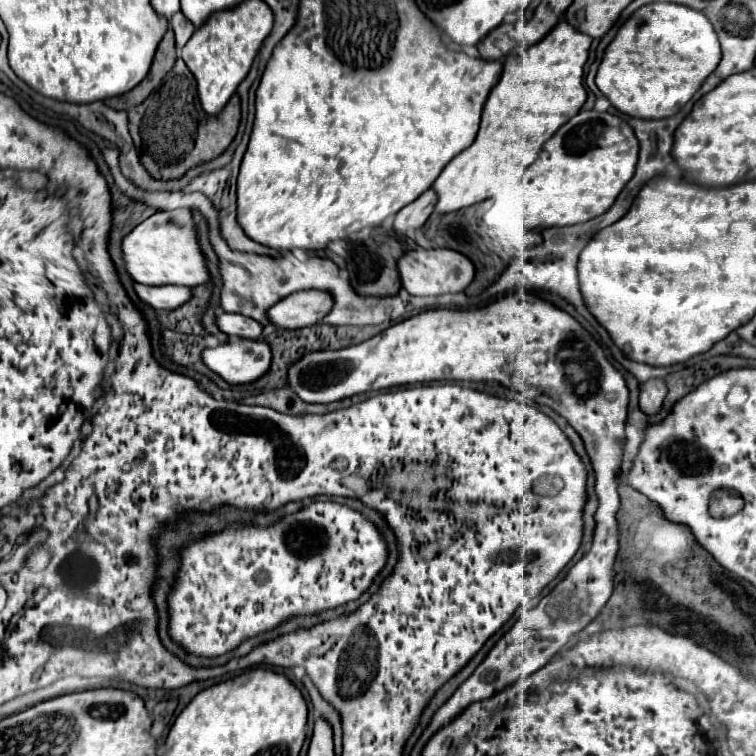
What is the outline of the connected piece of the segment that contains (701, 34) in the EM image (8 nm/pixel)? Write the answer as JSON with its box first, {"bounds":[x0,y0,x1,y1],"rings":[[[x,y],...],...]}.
{"bounds":[595,2,719,120],"rings":[[[653,2],[635,10],[619,28],[613,42],[605,48],[595,84],[619,112],[643,120],[659,120],[677,114],[719,62],[717,34],[701,12]]]}

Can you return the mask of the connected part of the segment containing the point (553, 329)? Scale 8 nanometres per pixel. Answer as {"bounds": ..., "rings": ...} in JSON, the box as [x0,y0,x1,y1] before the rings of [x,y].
{"bounds":[287,287,629,750],"rings":[[[517,287],[513,291],[511,288],[508,289],[507,293],[498,295],[493,300],[490,301],[486,305],[478,308],[468,308],[468,309],[442,309],[437,308],[435,310],[427,310],[427,312],[421,312],[421,314],[417,314],[417,316],[413,316],[413,318],[409,318],[409,320],[403,320],[403,322],[399,322],[399,324],[393,324],[391,328],[387,328],[385,332],[381,332],[381,334],[377,334],[377,338],[371,338],[371,340],[367,340],[367,342],[361,342],[361,344],[357,344],[357,346],[349,346],[349,348],[343,348],[343,350],[317,350],[317,352],[309,352],[309,354],[305,354],[303,358],[299,358],[299,360],[295,360],[291,366],[289,366],[289,372],[287,372],[287,384],[289,384],[289,388],[301,398],[301,400],[305,400],[305,402],[321,402],[321,404],[327,404],[327,402],[335,402],[339,400],[343,400],[343,398],[349,398],[349,396],[353,396],[353,394],[361,394],[364,392],[369,391],[379,391],[379,390],[387,390],[395,387],[403,387],[405,384],[422,384],[424,382],[433,382],[433,381],[454,381],[454,382],[462,382],[467,380],[467,382],[487,382],[487,381],[495,381],[499,382],[503,386],[507,388],[513,388],[513,390],[517,390],[519,394],[524,396],[524,401],[526,403],[532,403],[535,405],[547,405],[551,406],[557,414],[561,414],[561,416],[565,416],[567,418],[567,422],[579,432],[579,436],[583,438],[583,442],[585,442],[585,448],[587,448],[587,454],[589,454],[589,458],[591,458],[591,464],[593,464],[593,468],[595,468],[595,474],[597,474],[597,480],[595,480],[595,490],[597,490],[597,496],[599,496],[599,508],[597,508],[597,514],[595,514],[595,520],[597,520],[597,526],[595,526],[595,536],[593,536],[593,546],[591,546],[591,550],[567,572],[567,576],[565,576],[565,580],[561,580],[551,592],[549,592],[549,596],[545,596],[541,602],[539,602],[539,606],[537,608],[533,608],[533,610],[529,610],[527,612],[527,616],[525,616],[525,620],[522,620],[522,616],[519,617],[515,624],[512,626],[511,630],[503,634],[501,639],[493,648],[491,648],[491,652],[485,656],[485,660],[475,668],[475,672],[453,692],[453,696],[433,714],[433,718],[431,718],[431,722],[427,724],[427,732],[425,732],[425,736],[421,738],[421,744],[417,744],[419,746],[419,750],[421,750],[421,746],[423,746],[423,742],[437,730],[437,728],[441,728],[441,726],[445,726],[447,722],[449,722],[449,718],[453,718],[455,714],[459,714],[459,710],[463,710],[463,708],[467,708],[471,702],[477,702],[477,700],[485,700],[485,698],[489,698],[489,696],[493,696],[495,692],[499,692],[503,686],[507,686],[507,684],[511,684],[511,682],[515,682],[515,680],[519,680],[519,678],[525,678],[525,676],[531,676],[533,672],[537,672],[541,666],[545,666],[551,658],[553,658],[553,654],[557,654],[557,652],[561,652],[563,648],[565,648],[565,644],[569,642],[569,638],[573,636],[573,634],[577,634],[577,632],[581,632],[597,614],[599,614],[599,610],[605,606],[605,602],[609,600],[609,596],[611,596],[611,592],[613,592],[613,576],[615,576],[615,572],[613,572],[613,564],[615,564],[615,558],[617,558],[617,552],[619,552],[619,528],[617,528],[617,512],[619,512],[619,506],[621,506],[621,498],[619,498],[619,492],[617,492],[617,486],[619,486],[619,474],[621,474],[621,462],[623,462],[623,446],[625,446],[625,422],[627,422],[627,404],[629,404],[629,390],[627,390],[627,386],[625,386],[625,380],[623,380],[623,376],[605,360],[605,354],[603,354],[603,350],[599,348],[599,344],[591,338],[591,334],[585,330],[585,328],[581,328],[581,324],[575,320],[575,318],[571,318],[569,314],[565,314],[563,310],[557,310],[553,304],[549,304],[549,302],[545,302],[545,300],[541,300],[539,296],[535,296],[535,294],[527,294],[527,289],[525,287]]]}

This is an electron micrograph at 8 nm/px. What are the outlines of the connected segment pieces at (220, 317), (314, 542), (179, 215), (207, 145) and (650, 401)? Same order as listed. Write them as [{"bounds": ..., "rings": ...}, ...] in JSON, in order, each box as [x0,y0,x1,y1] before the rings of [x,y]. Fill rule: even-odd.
[{"bounds":[215,312,263,338],"rings":[[[217,312],[215,324],[221,332],[235,338],[259,338],[263,326],[247,316],[241,314],[229,314],[229,312]]]},{"bounds":[168,500,389,658],"rings":[[[317,500],[313,504],[309,504],[307,508],[295,512],[295,514],[287,514],[285,518],[277,520],[275,524],[269,526],[257,526],[257,524],[243,524],[243,526],[227,526],[221,532],[207,532],[203,538],[199,540],[189,540],[180,550],[180,567],[177,571],[176,584],[168,594],[169,607],[169,633],[171,638],[187,652],[187,654],[195,654],[201,658],[219,658],[235,648],[239,648],[241,642],[245,642],[247,638],[259,636],[263,632],[269,632],[273,628],[277,628],[279,624],[283,624],[287,618],[293,616],[313,616],[313,614],[321,614],[323,610],[333,610],[337,606],[345,606],[347,602],[357,600],[361,594],[365,594],[369,590],[369,586],[375,582],[377,574],[385,568],[387,558],[389,558],[389,550],[387,550],[387,542],[383,538],[383,534],[379,532],[379,528],[361,512],[351,510],[345,504],[333,502],[333,500]]]},{"bounds":[123,210,209,286],"rings":[[[171,210],[171,212],[155,212],[141,224],[137,224],[123,240],[123,264],[125,272],[137,284],[147,286],[199,286],[209,280],[209,272],[205,268],[201,250],[195,244],[195,228],[191,220],[191,210]]]},{"bounds":[129,58,241,180],"rings":[[[179,58],[163,84],[139,106],[129,110],[129,134],[145,170],[155,180],[179,180],[187,170],[221,156],[237,134],[241,104],[235,94],[219,116],[207,116],[197,100],[195,78]]]},{"bounds":[639,380,667,416],"rings":[[[663,380],[645,382],[643,388],[641,388],[641,396],[639,396],[641,410],[649,416],[659,414],[661,406],[663,406],[663,400],[665,400],[665,394],[667,394],[667,386],[665,386]]]}]

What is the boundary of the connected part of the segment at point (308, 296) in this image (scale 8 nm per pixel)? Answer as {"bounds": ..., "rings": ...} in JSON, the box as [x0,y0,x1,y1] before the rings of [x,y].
{"bounds":[267,290,331,330],"rings":[[[301,290],[299,294],[291,294],[283,300],[279,300],[277,304],[273,304],[267,310],[267,320],[283,330],[297,330],[297,328],[305,328],[305,326],[313,326],[317,322],[321,322],[321,318],[327,314],[327,310],[331,310],[331,300],[327,300],[327,294],[319,292],[319,290]]]}

